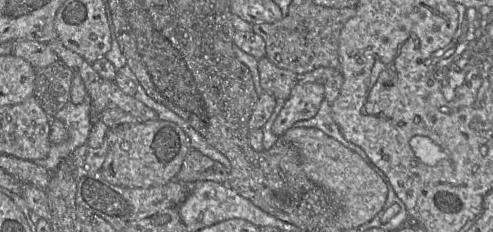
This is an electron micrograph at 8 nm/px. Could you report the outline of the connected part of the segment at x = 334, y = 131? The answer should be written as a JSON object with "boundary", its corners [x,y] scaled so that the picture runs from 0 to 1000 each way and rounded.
{"boundary":[[[661,431],[653,435],[647,474],[637,504],[625,517],[598,526],[592,547],[645,552],[667,591],[677,595],[696,629],[726,664],[765,750],[775,741],[753,698],[730,634],[708,612],[694,586],[684,534],[671,500],[671,444],[665,444]]]}

